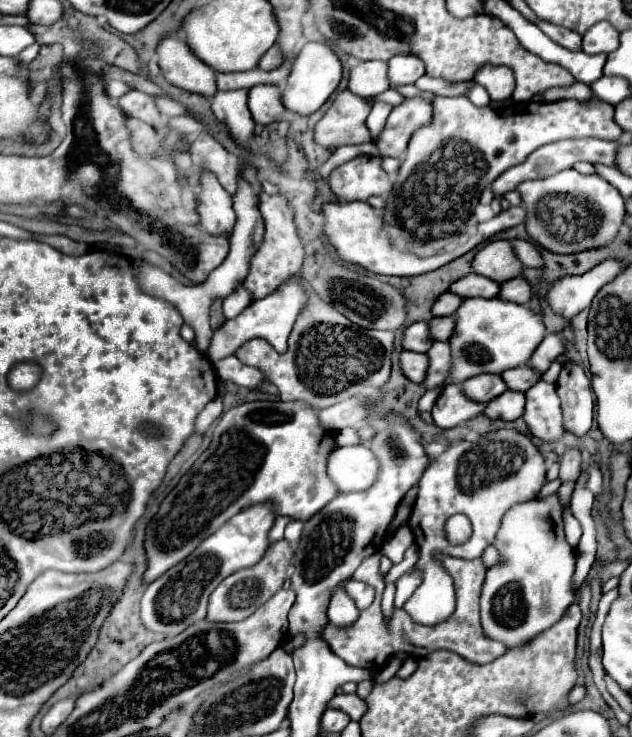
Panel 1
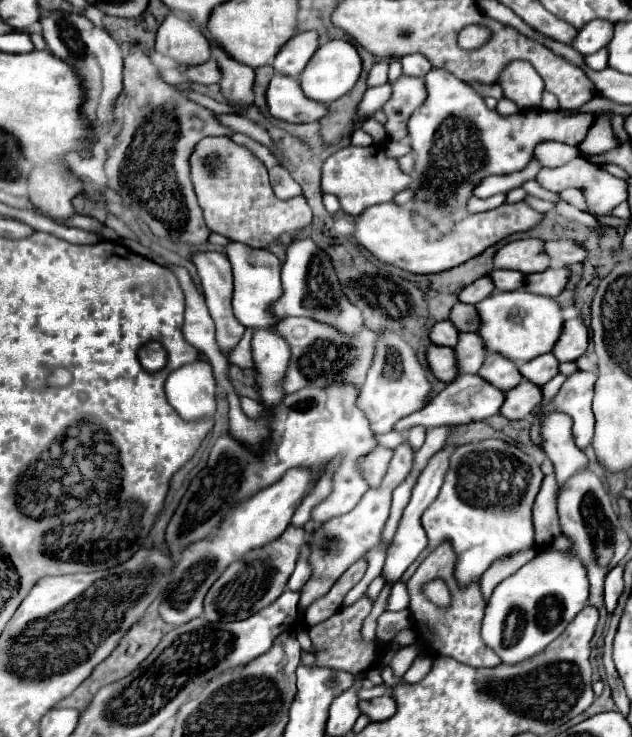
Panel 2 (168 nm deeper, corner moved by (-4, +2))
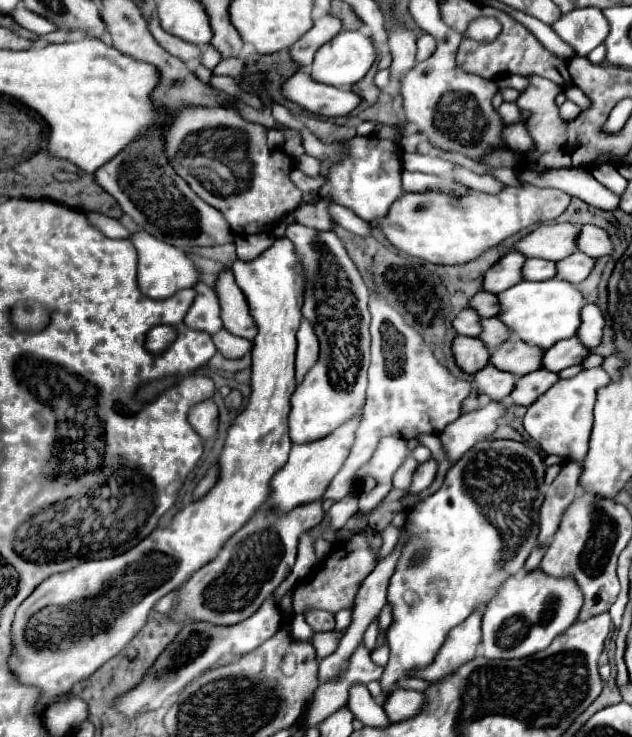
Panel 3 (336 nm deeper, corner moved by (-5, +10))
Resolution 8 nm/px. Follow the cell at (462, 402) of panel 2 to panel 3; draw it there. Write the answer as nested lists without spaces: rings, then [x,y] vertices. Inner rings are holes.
[[[487,364],[487,368],[483,368],[483,372],[477,372],[473,376],[473,382],[477,384],[479,394],[489,396],[491,400],[505,400],[511,394],[511,390],[515,388],[515,376],[511,372],[497,370],[491,364]]]

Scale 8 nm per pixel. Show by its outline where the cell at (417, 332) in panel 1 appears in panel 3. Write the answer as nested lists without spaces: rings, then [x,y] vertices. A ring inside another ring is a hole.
[[[465,308],[453,320],[453,328],[457,330],[457,334],[463,334],[463,336],[479,336],[481,334],[481,316],[473,308]]]

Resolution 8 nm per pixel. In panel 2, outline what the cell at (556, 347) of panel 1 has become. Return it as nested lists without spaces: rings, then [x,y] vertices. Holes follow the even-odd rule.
[[[572,318],[564,322],[560,338],[552,348],[552,354],[560,362],[574,362],[586,352],[586,348],[588,348],[588,330],[580,322],[580,318]]]

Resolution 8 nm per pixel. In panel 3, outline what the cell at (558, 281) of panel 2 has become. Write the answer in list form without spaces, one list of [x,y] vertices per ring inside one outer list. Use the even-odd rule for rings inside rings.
[[[575,252],[575,254],[567,256],[565,260],[557,262],[557,268],[559,268],[557,278],[567,280],[571,284],[579,284],[591,274],[593,266],[595,266],[595,258],[589,258],[583,252]]]

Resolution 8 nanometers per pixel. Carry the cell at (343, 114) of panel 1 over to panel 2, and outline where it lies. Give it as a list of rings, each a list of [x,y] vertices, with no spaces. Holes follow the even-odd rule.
[[[366,120],[366,122],[362,122],[362,130],[368,132],[368,134],[374,138],[374,142],[382,142],[382,140],[386,138],[386,132],[384,132],[382,124],[378,124],[376,120]]]

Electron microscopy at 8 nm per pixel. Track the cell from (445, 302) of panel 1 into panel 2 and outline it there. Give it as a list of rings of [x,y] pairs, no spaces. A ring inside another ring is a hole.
[[[482,276],[480,280],[462,288],[458,300],[464,304],[476,304],[476,302],[484,300],[486,296],[490,296],[492,292],[494,292],[494,284],[490,284],[490,276]]]

